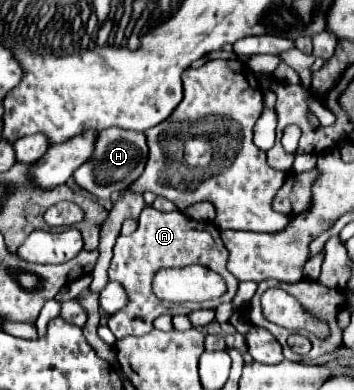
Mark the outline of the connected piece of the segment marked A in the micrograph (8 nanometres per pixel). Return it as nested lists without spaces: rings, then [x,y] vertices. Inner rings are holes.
[[[146,207],[140,215],[140,225],[132,235],[120,235],[114,245],[114,257],[110,263],[110,281],[118,281],[126,293],[128,293],[128,305],[114,313],[108,321],[110,331],[116,339],[122,339],[126,335],[146,335],[152,329],[152,321],[160,317],[162,313],[168,315],[188,315],[194,309],[216,309],[220,303],[228,303],[234,299],[238,281],[226,271],[226,259],[228,251],[222,245],[220,231],[214,223],[208,221],[194,221],[182,211],[156,211],[154,207]],[[186,265],[202,265],[216,273],[220,273],[228,285],[228,291],[224,297],[208,301],[208,303],[182,303],[182,305],[170,305],[162,303],[154,291],[152,291],[152,277],[158,269],[182,268]]]

